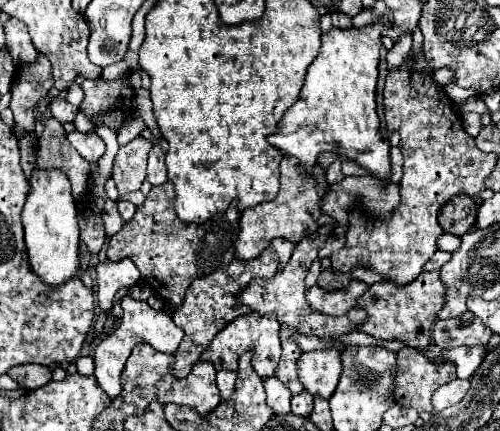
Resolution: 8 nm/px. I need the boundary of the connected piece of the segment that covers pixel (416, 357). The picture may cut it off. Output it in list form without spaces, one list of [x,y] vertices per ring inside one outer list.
[[[405,347],[397,351],[397,375],[395,375],[395,401],[411,405],[413,409],[433,411],[431,395],[437,387],[455,379],[455,365],[429,363],[417,349]]]

